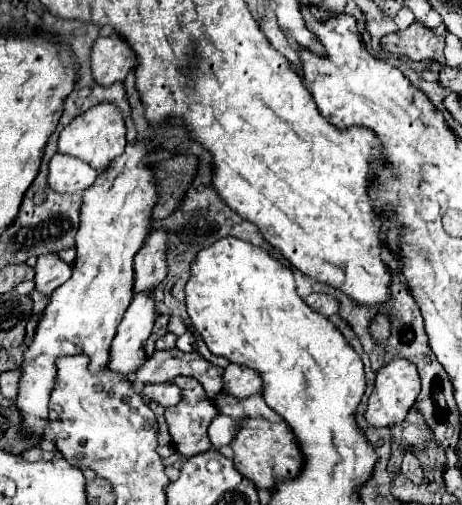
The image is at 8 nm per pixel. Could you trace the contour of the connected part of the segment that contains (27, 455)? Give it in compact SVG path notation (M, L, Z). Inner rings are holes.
M33 447L21 454L21 457L30 462L45 460L50 461L54 453L51 451L42 450L40 447Z

